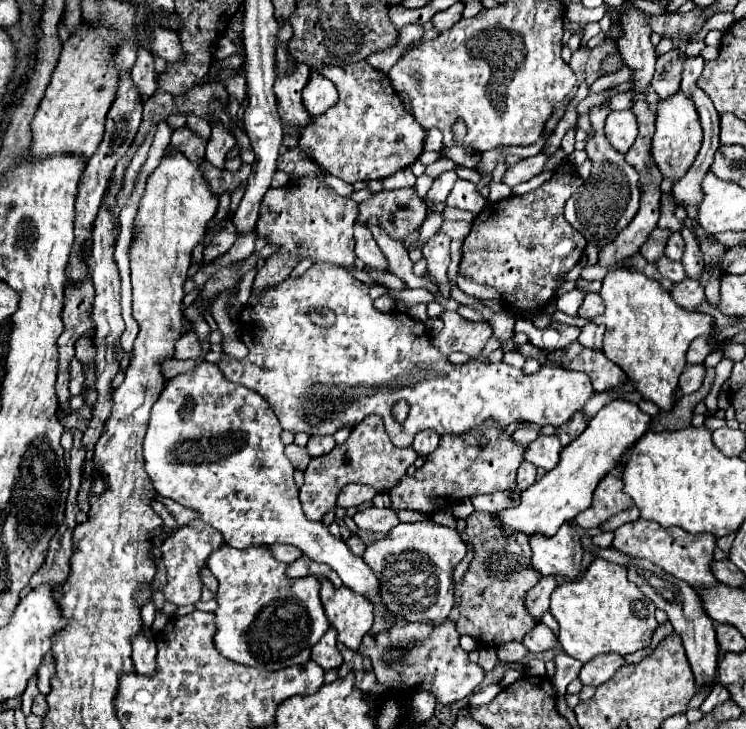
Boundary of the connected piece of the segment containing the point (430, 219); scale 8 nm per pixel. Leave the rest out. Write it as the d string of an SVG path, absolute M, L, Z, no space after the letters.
M433 213L429 215L420 228L418 240L429 239L435 235L443 222L444 217L442 213Z

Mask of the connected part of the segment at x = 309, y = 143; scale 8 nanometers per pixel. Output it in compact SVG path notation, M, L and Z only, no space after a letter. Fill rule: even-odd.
M366 61L348 63L344 67L322 65L318 71L336 85L340 99L320 119L312 121L300 137L300 149L316 165L346 183L354 183L386 179L410 167L420 157L426 131L406 113L386 73L376 71Z

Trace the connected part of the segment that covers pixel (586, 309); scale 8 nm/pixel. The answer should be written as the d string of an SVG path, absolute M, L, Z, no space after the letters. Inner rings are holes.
M586 293L584 303L580 307L580 317L594 319L594 317L598 317L602 313L604 313L604 301L602 301L600 293Z

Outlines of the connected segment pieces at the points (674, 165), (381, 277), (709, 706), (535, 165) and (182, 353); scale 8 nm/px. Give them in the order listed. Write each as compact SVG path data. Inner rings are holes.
M682 91L660 101L658 113L656 113L656 133L654 133L652 141L654 141L652 157L658 165L658 169L662 171L664 179L672 179L674 183L678 179L682 179L682 175L686 175L686 171L694 163L694 159L700 151L700 143L702 143L702 127L700 127L698 111L694 109L694 103Z
M367 266L364 267L364 270L368 272L377 283L386 285L386 287L390 287L390 289L404 289L404 283L402 283L402 281L392 273L385 274L374 269L370 269Z
M716 683L714 689L712 689L712 693L704 699L700 711L702 711L702 713L710 713L716 705L720 705L720 703L724 703L724 701L728 701L728 699L730 699L730 693L726 691L726 687L722 687L720 683Z
M538 153L538 155L534 155L534 157L528 157L528 159L518 161L516 165L508 167L508 171L506 171L504 177L502 177L502 183L506 183L508 187L514 187L514 185L518 185L518 183L524 183L524 181L532 179L534 175L542 173L546 159L548 159L546 155Z
M194 331L182 335L174 347L174 359L198 359L200 357L200 343Z

